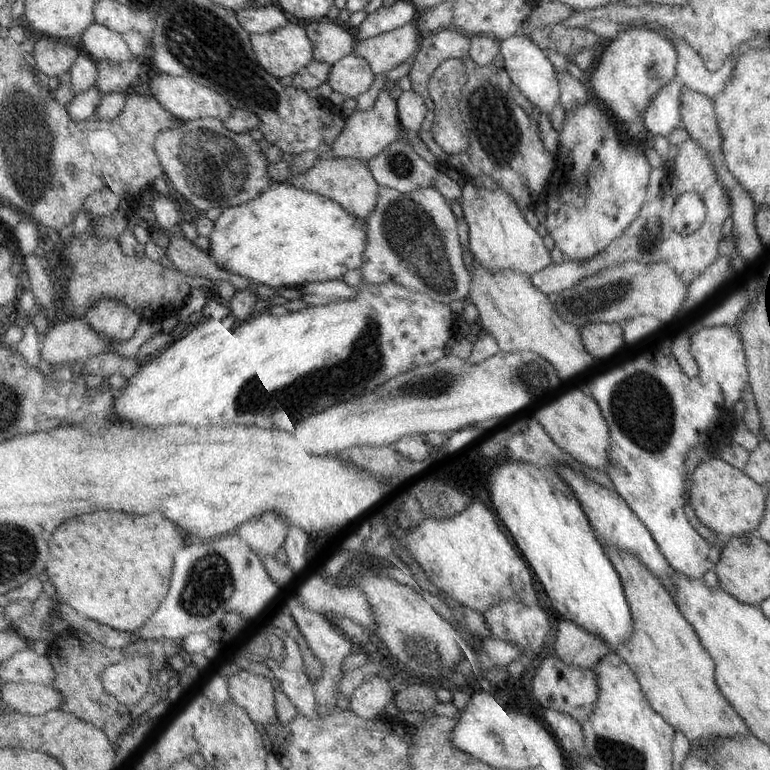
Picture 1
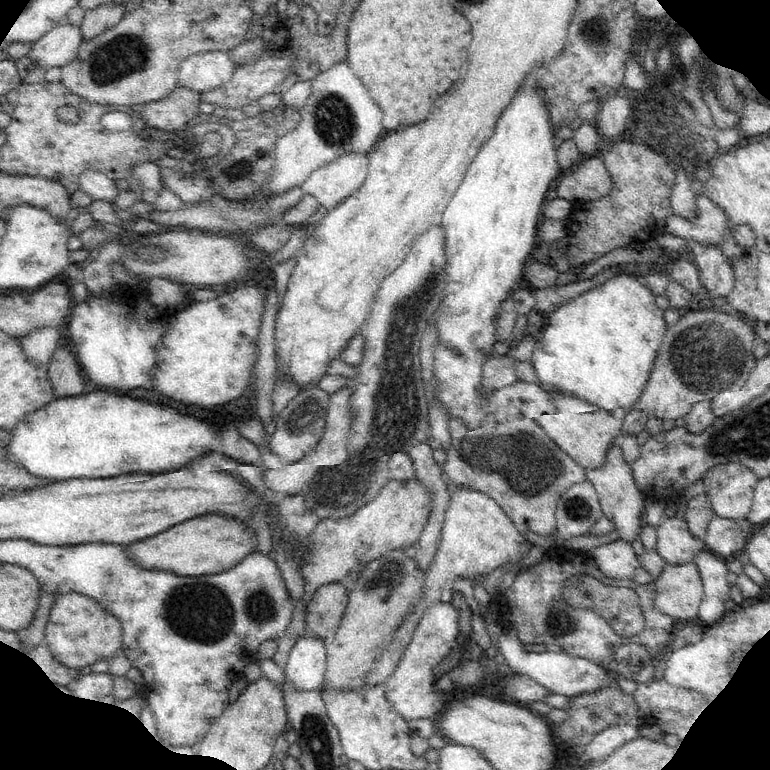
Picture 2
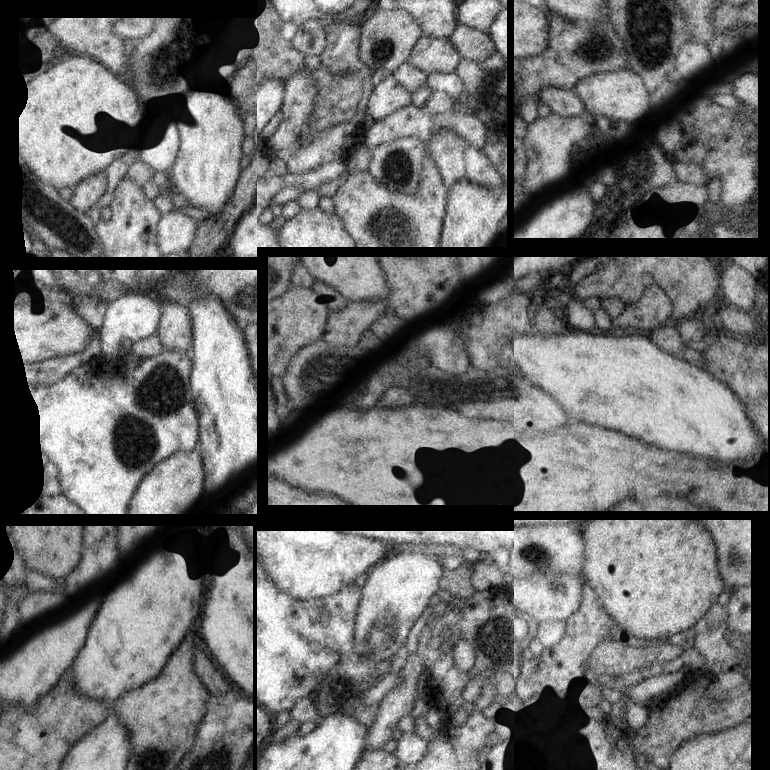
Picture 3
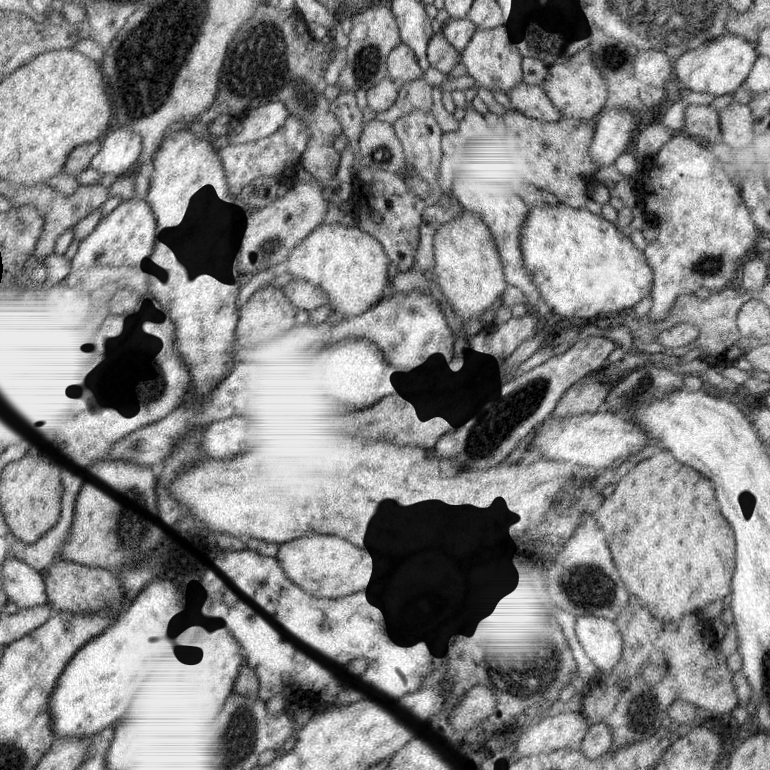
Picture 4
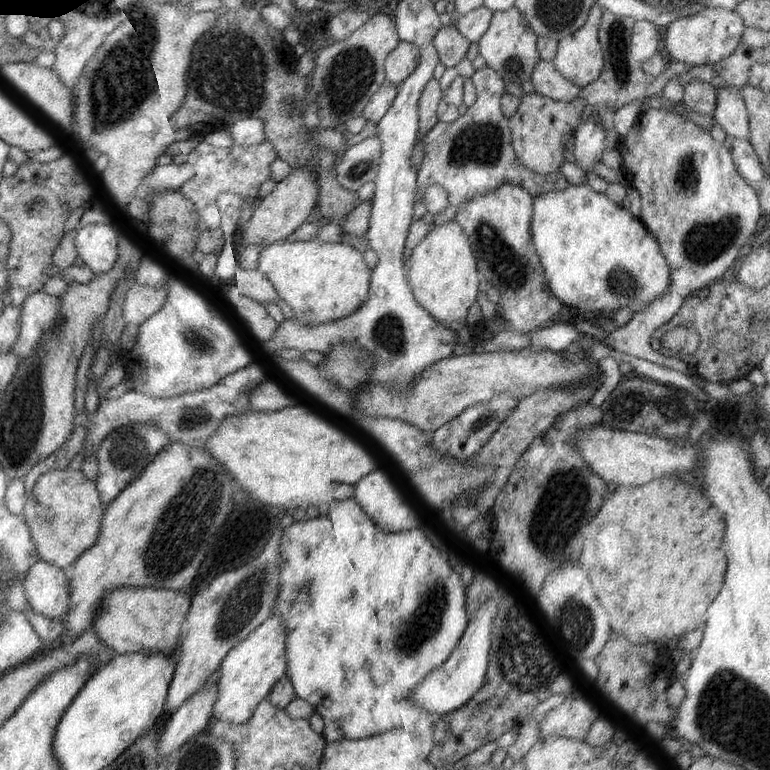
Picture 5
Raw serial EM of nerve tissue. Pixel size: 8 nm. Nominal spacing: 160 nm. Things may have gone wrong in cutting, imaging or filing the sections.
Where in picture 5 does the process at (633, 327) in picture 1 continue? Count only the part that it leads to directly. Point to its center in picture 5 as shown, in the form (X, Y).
(96, 244)

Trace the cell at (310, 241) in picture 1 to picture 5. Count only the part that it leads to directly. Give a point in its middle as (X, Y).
(595, 257)

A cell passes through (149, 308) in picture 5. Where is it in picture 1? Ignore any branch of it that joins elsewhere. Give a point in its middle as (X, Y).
(602, 341)

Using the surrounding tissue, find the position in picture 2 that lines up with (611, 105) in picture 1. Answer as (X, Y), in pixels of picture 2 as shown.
(514, 724)

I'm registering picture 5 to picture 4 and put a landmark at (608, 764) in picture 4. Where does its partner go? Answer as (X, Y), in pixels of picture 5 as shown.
(604, 747)

